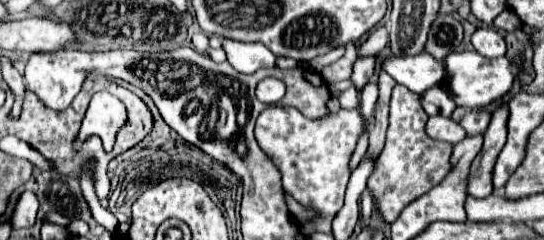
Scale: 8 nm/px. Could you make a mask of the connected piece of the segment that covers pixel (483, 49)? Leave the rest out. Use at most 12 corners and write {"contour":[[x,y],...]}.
{"contour":[[480,27],[472,45],[480,55],[492,59],[506,53],[498,31]]}

